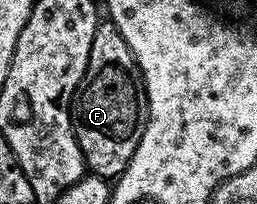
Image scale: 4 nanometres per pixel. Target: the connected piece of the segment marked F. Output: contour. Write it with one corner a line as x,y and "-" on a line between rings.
101,21
94,31
94,43
90,43
90,59
86,71
76,88
76,95
70,106
72,111
72,129
78,139
78,147
84,153
129,153
134,155
138,143
148,126
148,92
140,74
138,63
122,39
122,31
112,21

